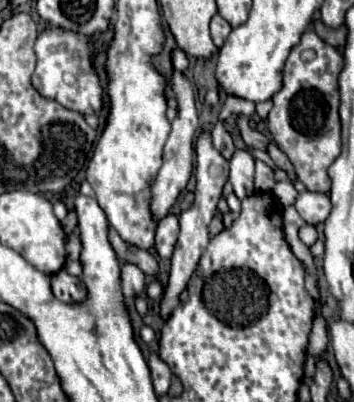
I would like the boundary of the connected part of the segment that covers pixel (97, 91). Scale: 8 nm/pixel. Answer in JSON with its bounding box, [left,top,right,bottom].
[32,28,104,116]

